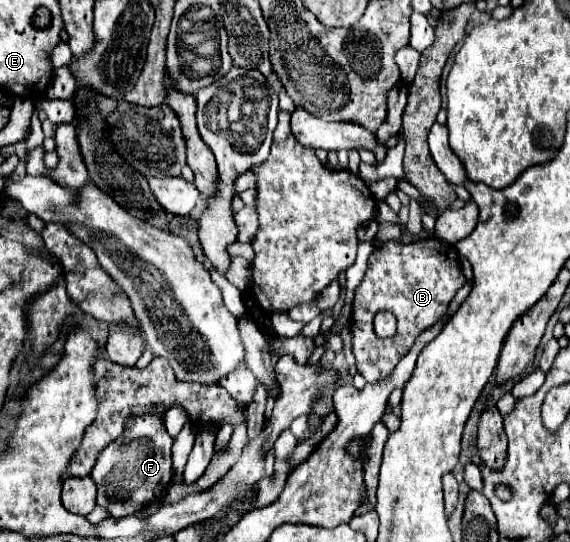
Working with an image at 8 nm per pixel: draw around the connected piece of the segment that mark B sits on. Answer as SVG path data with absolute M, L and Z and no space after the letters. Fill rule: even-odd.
M438 237L420 239L414 243L386 241L376 247L368 259L368 269L362 283L356 289L352 307L352 345L356 355L356 367L360 375L374 383L398 365L398 361L410 351L416 337L432 327L446 315L456 291L466 283L460 267L460 257L454 245L444 243ZM380 309L388 309L398 319L398 331L394 337L380 339L372 329L372 319Z

